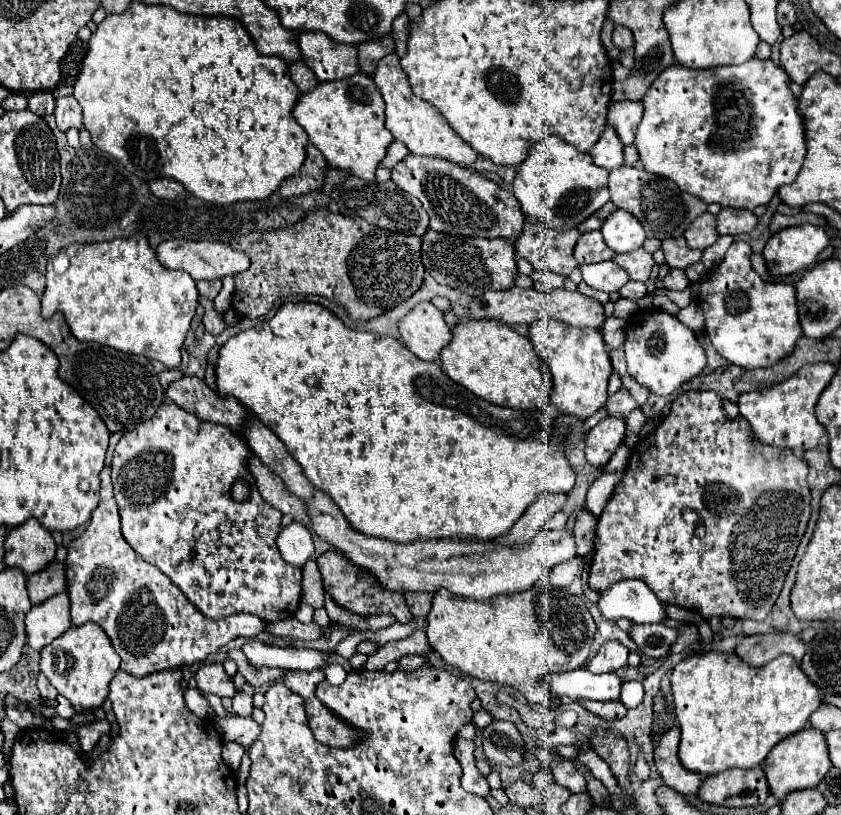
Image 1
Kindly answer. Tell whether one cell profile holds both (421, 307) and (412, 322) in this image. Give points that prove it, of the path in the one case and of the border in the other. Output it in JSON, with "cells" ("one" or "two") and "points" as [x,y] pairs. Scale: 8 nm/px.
{"cells":"one","points":[[418,314]]}

